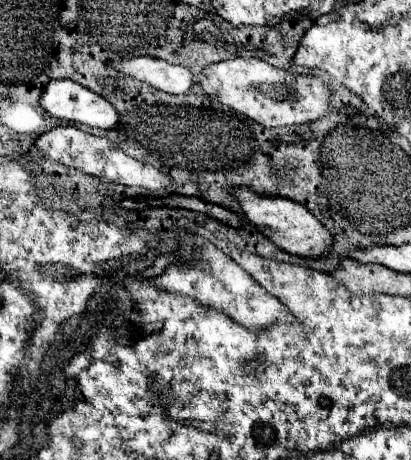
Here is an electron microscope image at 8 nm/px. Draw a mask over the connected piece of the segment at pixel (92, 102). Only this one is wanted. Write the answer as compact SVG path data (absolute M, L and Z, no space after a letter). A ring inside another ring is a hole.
M68 78L50 80L40 94L40 106L54 118L80 122L90 128L110 130L118 122L116 110L108 100Z

